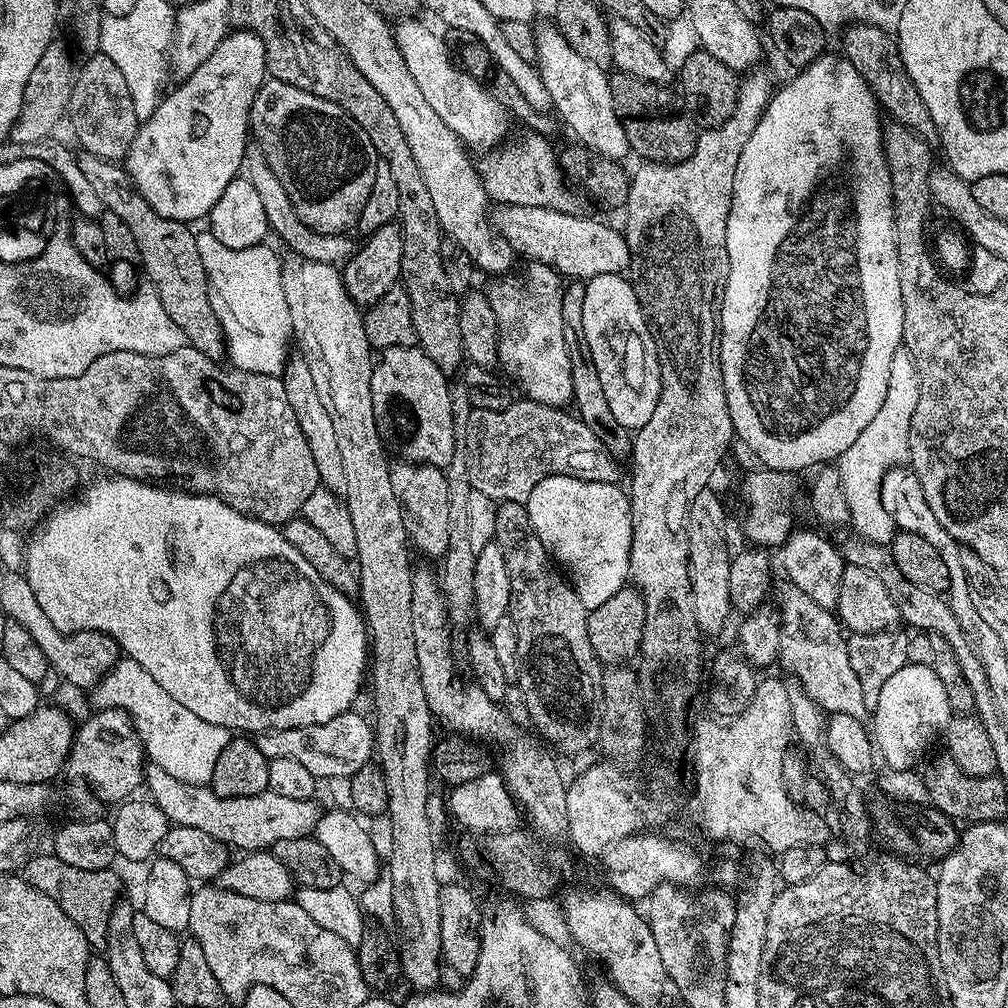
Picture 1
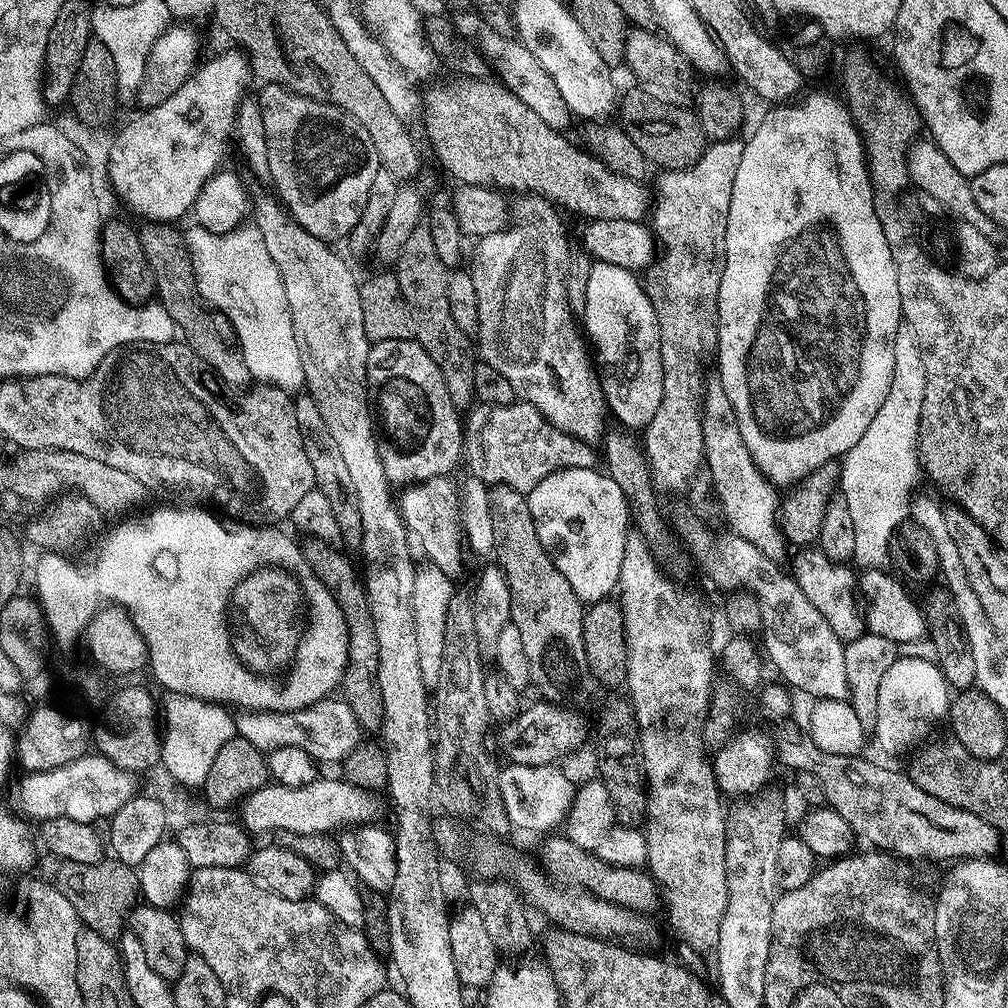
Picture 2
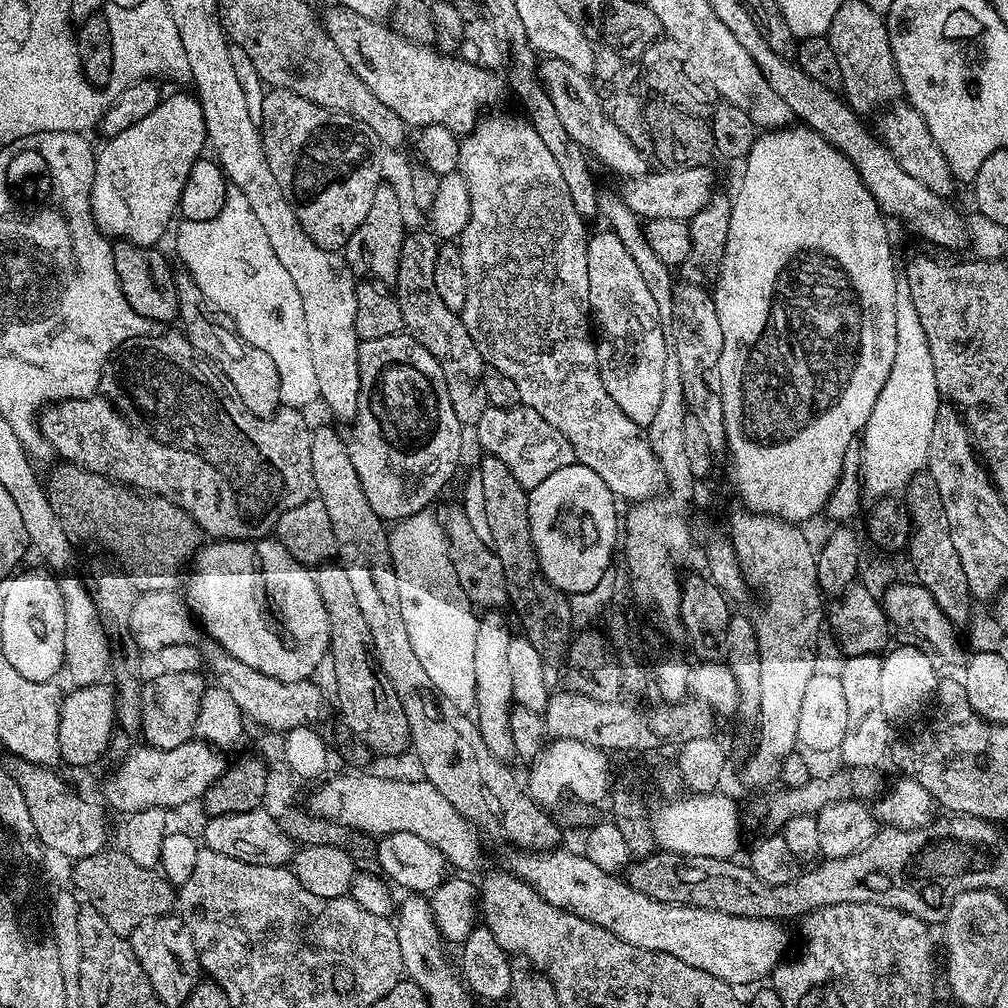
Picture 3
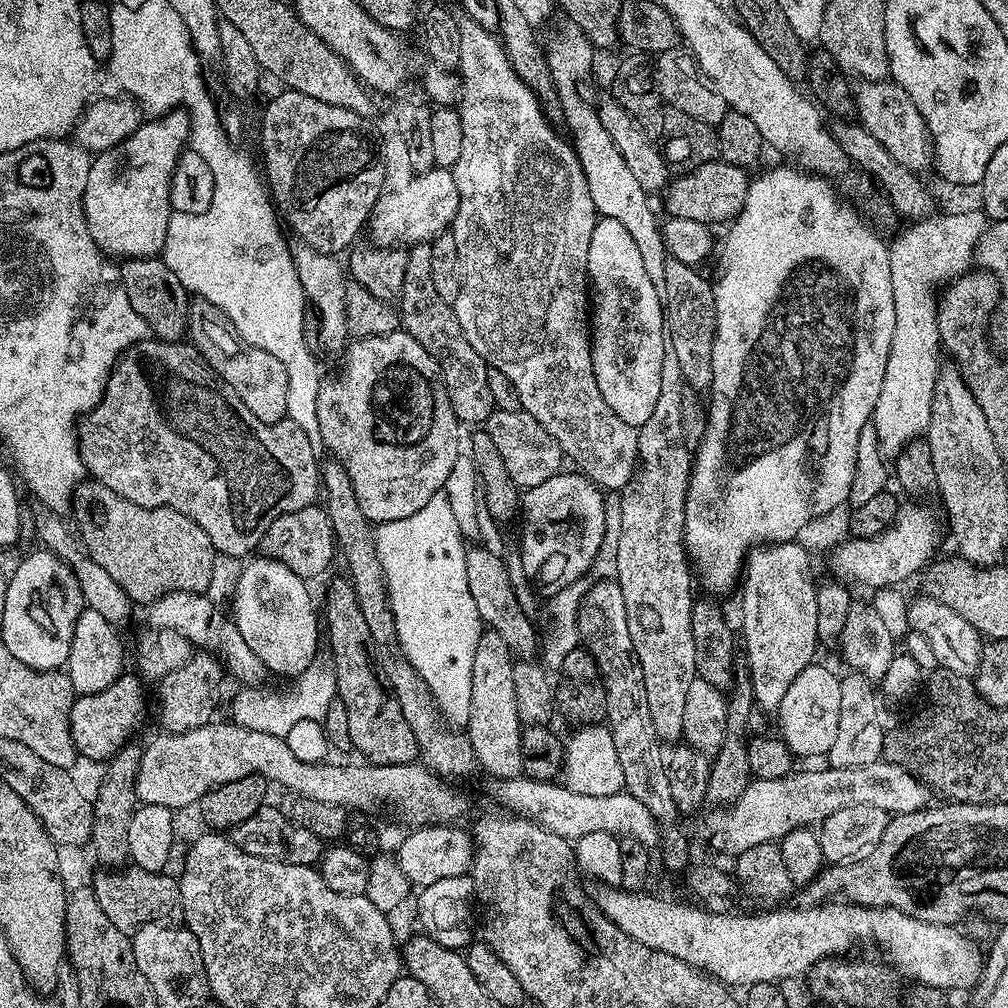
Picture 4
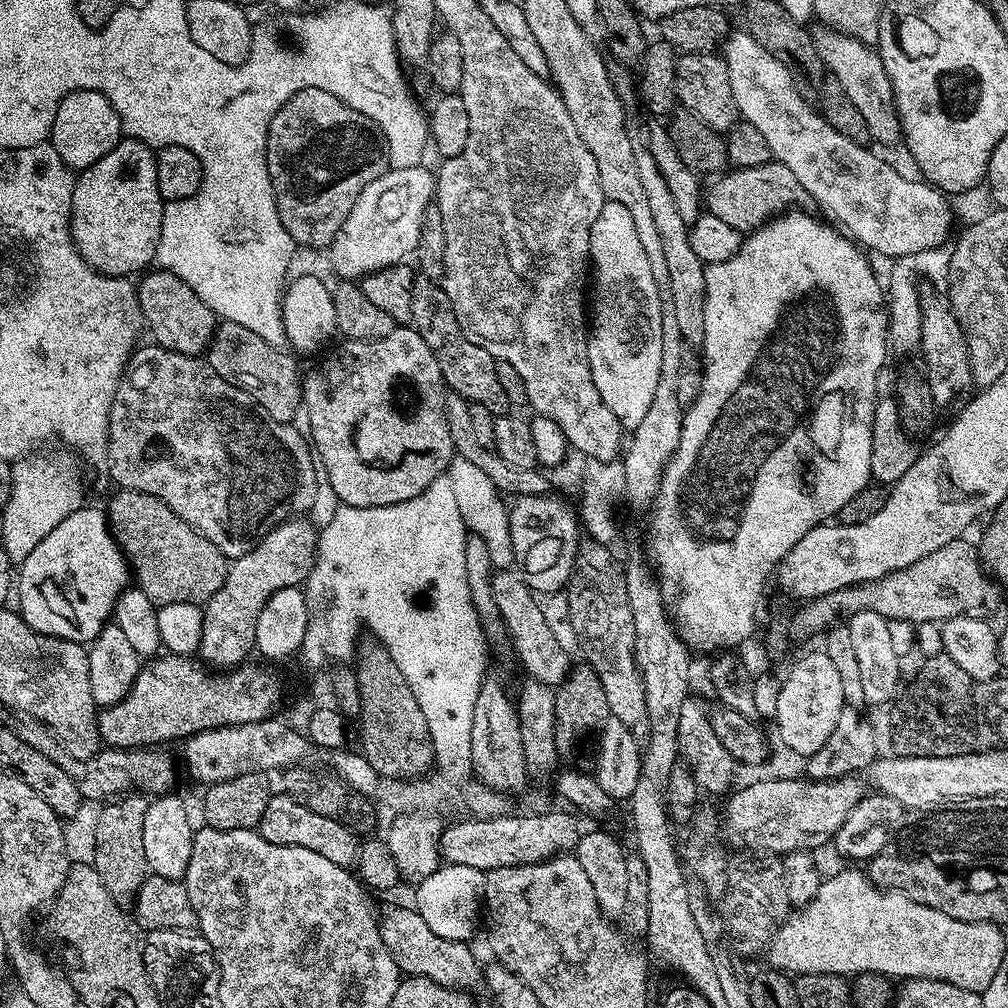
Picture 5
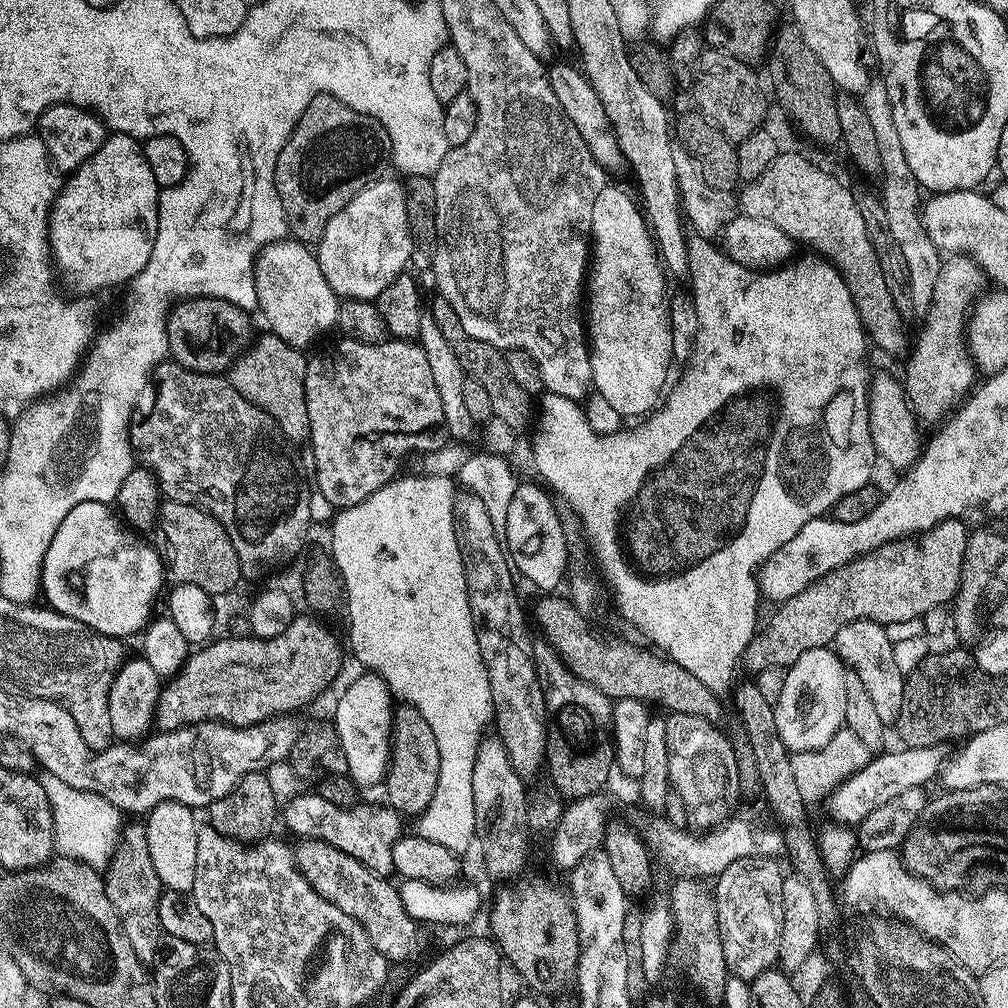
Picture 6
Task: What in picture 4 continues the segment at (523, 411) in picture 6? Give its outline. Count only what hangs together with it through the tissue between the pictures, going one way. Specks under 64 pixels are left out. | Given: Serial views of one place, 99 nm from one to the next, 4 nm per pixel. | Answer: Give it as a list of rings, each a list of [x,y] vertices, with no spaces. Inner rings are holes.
[[[431,243],[413,244],[407,249],[407,254],[406,278],[402,282],[402,294],[398,301],[403,331],[410,333],[420,343],[422,350],[426,350],[426,354],[430,354],[430,358],[434,358],[434,362],[440,367],[440,377],[444,379],[450,406],[454,406],[454,414],[461,425],[483,425],[495,409],[494,395],[490,394],[487,377],[490,365],[480,357],[478,350],[474,350],[474,346],[470,346],[470,342],[466,342],[462,326],[458,326],[453,305],[447,304],[434,286],[434,254]]]

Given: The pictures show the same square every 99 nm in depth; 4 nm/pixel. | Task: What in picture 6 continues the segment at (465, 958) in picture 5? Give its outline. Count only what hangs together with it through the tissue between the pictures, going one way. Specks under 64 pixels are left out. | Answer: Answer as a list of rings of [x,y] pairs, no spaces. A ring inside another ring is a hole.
[[[304,840],[294,851],[304,877],[318,894],[329,900],[342,914],[350,914],[366,930],[370,942],[389,962],[408,960],[420,952],[421,925],[402,906],[400,889],[391,879],[372,872],[362,862],[342,854],[340,850],[321,840]]]

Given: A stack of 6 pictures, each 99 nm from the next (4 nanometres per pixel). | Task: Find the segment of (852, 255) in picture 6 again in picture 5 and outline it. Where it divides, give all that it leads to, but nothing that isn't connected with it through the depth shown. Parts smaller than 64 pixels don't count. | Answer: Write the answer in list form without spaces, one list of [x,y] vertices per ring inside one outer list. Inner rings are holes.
[[[769,162],[753,168],[737,168],[717,175],[706,188],[706,212],[714,218],[722,218],[726,226],[734,226],[741,234],[751,234],[769,220],[787,213],[795,204],[809,203],[806,190],[794,178],[786,166]]]

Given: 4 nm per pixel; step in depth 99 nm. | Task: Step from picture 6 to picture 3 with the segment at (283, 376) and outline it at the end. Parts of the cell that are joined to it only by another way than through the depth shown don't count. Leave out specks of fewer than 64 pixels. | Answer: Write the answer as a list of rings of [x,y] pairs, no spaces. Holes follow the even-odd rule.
[[[180,270],[175,273],[176,289],[178,290],[178,317],[179,327],[183,335],[196,349],[212,361],[224,377],[234,386],[238,398],[242,398],[242,406],[250,410],[255,416],[273,416],[281,407],[280,402],[280,379],[274,362],[270,362],[270,354],[250,346],[236,333],[236,327],[232,324],[229,316],[213,310],[207,298],[198,290],[198,286],[188,277],[188,273]]]

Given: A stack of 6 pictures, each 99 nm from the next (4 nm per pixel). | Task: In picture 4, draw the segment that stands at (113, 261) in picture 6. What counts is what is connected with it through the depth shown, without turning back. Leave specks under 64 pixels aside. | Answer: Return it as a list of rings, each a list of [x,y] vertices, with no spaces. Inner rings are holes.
[[[182,108],[165,112],[162,116],[148,118],[141,123],[130,138],[118,142],[110,150],[99,153],[90,166],[84,191],[84,217],[90,230],[90,238],[99,246],[100,251],[109,257],[133,260],[139,256],[159,257],[166,242],[166,226],[173,210],[170,206],[170,178],[178,162],[182,149],[189,143],[192,134],[192,120]]]

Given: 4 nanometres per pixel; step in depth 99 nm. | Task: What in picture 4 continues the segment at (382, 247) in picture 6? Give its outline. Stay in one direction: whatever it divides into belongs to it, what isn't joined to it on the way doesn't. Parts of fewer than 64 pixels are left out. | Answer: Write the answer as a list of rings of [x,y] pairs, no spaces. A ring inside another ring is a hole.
[[[434,167],[428,173],[413,175],[409,184],[401,186],[397,192],[385,191],[378,198],[378,202],[372,208],[370,217],[371,239],[380,246],[411,246],[431,241],[440,235],[451,225],[452,219],[458,214],[458,186],[454,186],[454,178],[447,168]]]

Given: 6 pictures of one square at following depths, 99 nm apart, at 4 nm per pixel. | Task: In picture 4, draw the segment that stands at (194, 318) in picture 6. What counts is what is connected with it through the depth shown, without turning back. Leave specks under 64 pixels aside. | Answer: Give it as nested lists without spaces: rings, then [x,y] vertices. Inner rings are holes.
[[[139,256],[133,260],[125,259],[118,268],[118,283],[126,290],[126,298],[130,298],[130,306],[134,306],[134,314],[138,314],[138,318],[146,321],[148,331],[155,339],[177,342],[185,339],[188,331],[190,293],[184,289],[182,282],[178,282],[175,274],[164,265],[163,259],[155,256]]]

